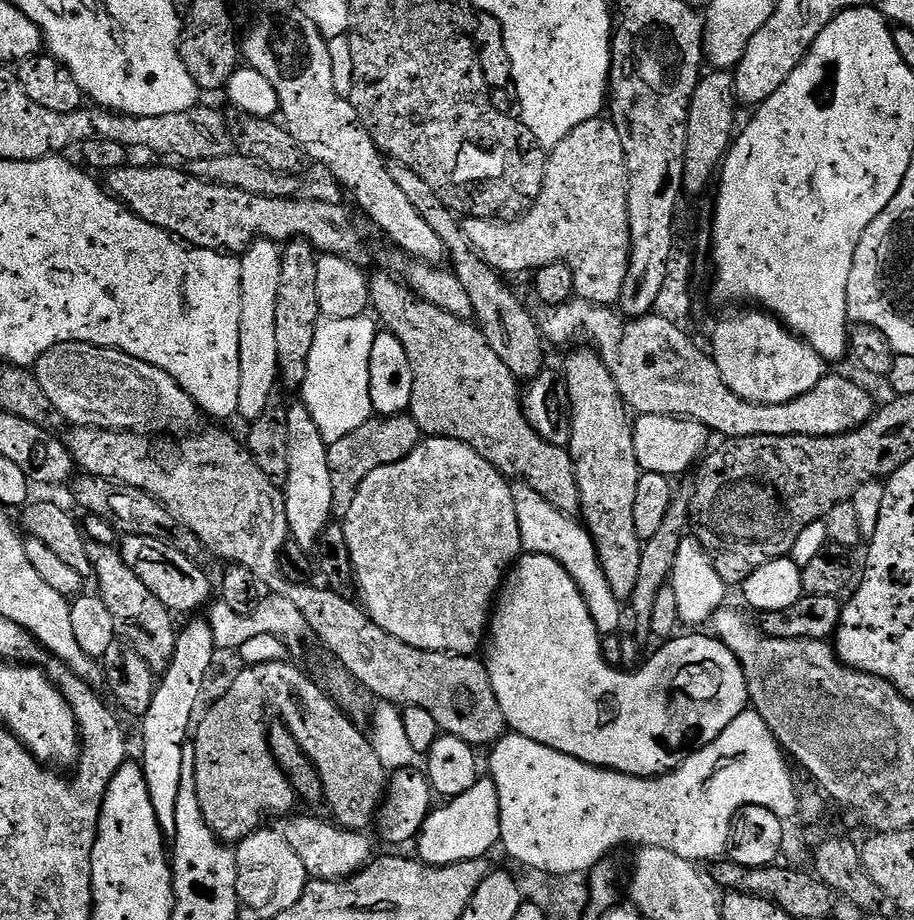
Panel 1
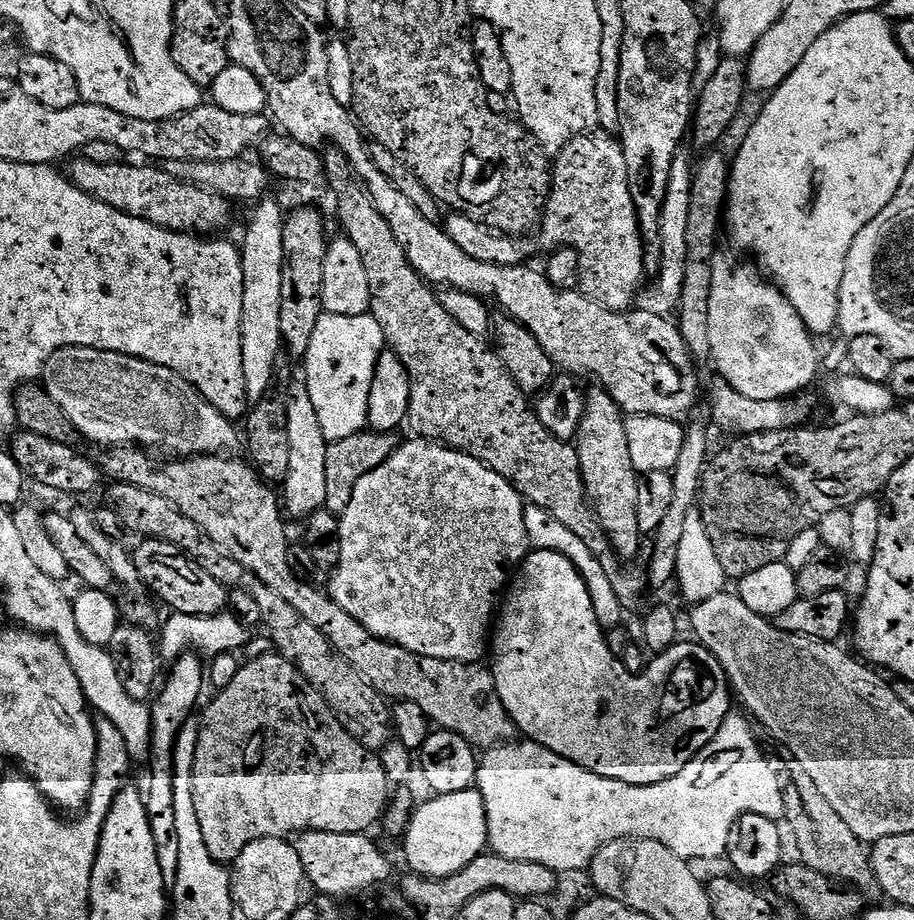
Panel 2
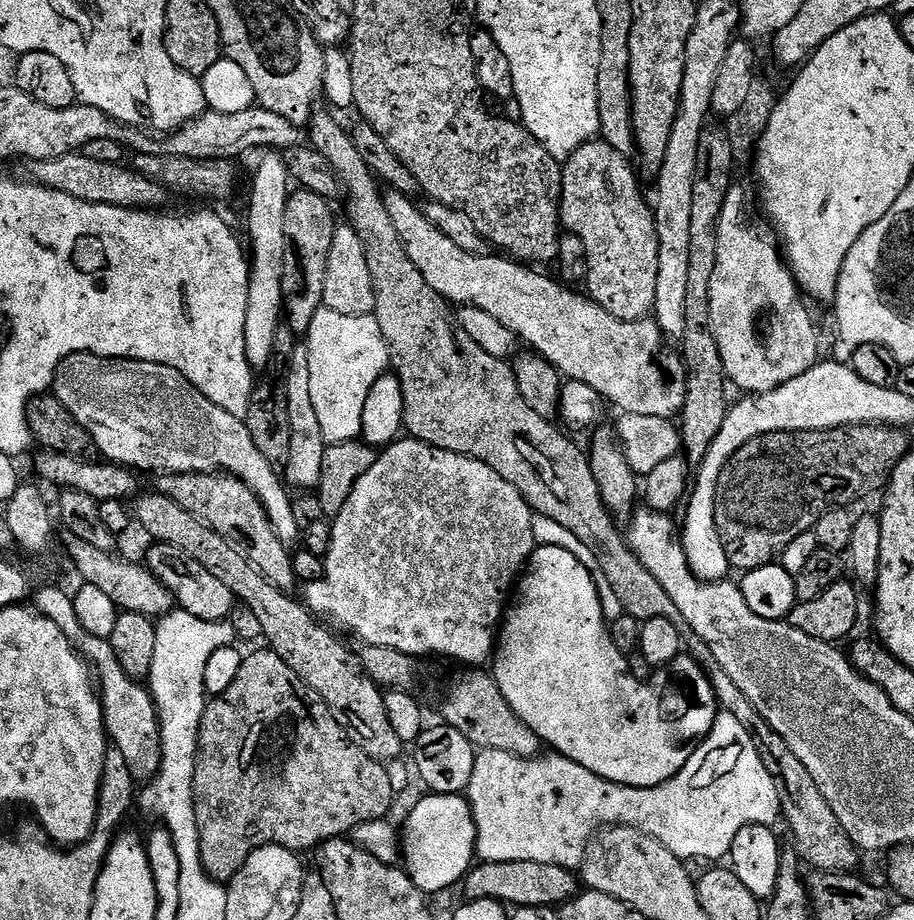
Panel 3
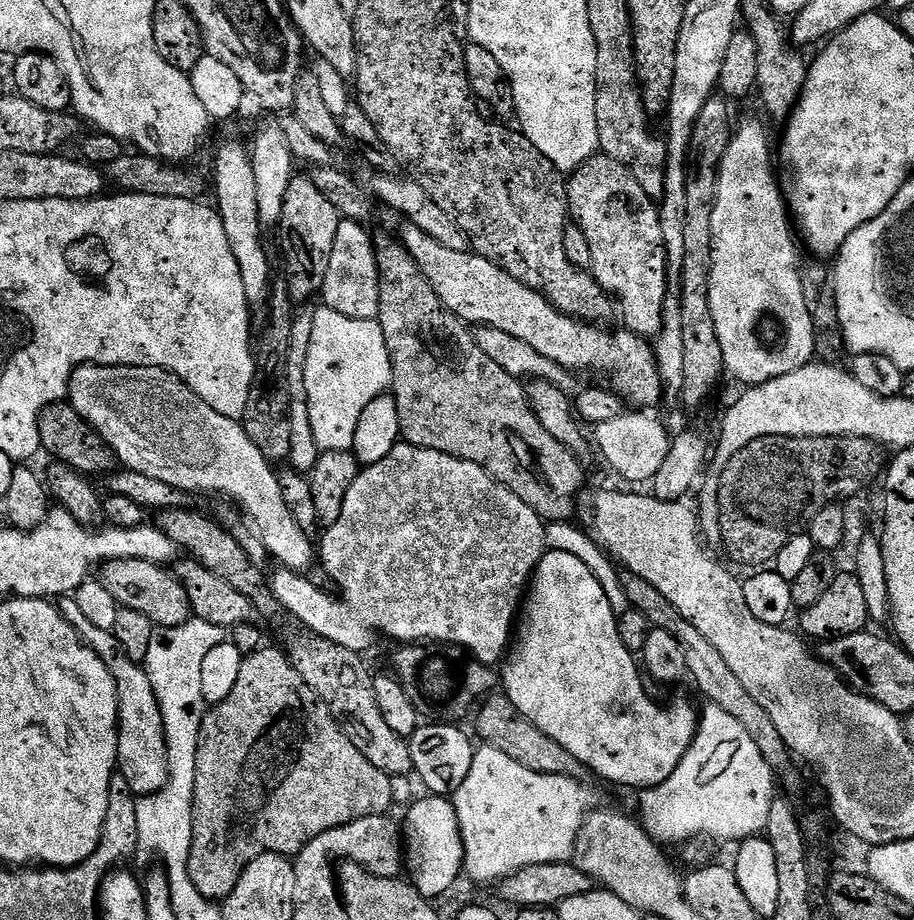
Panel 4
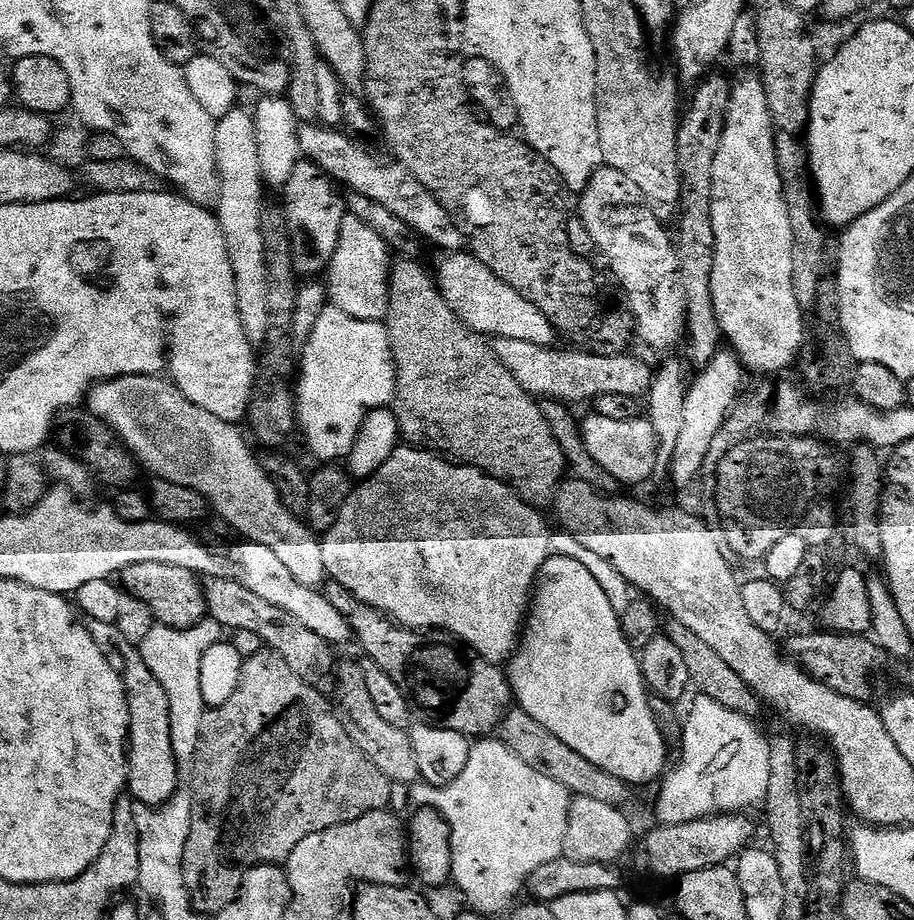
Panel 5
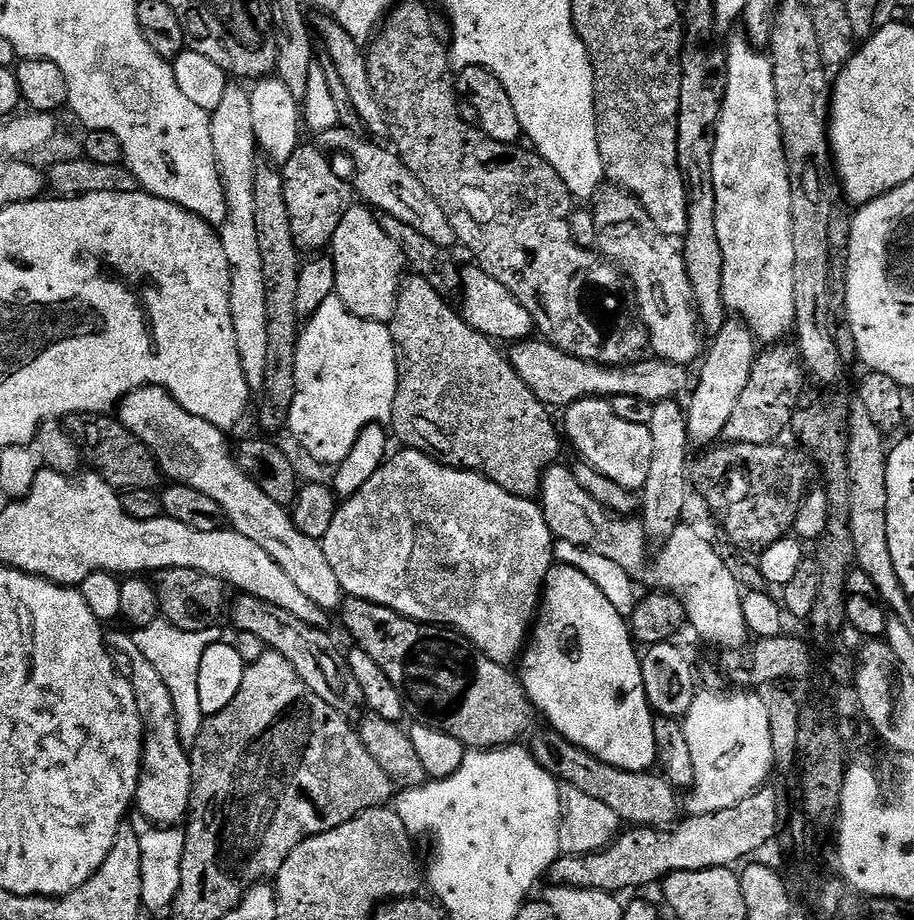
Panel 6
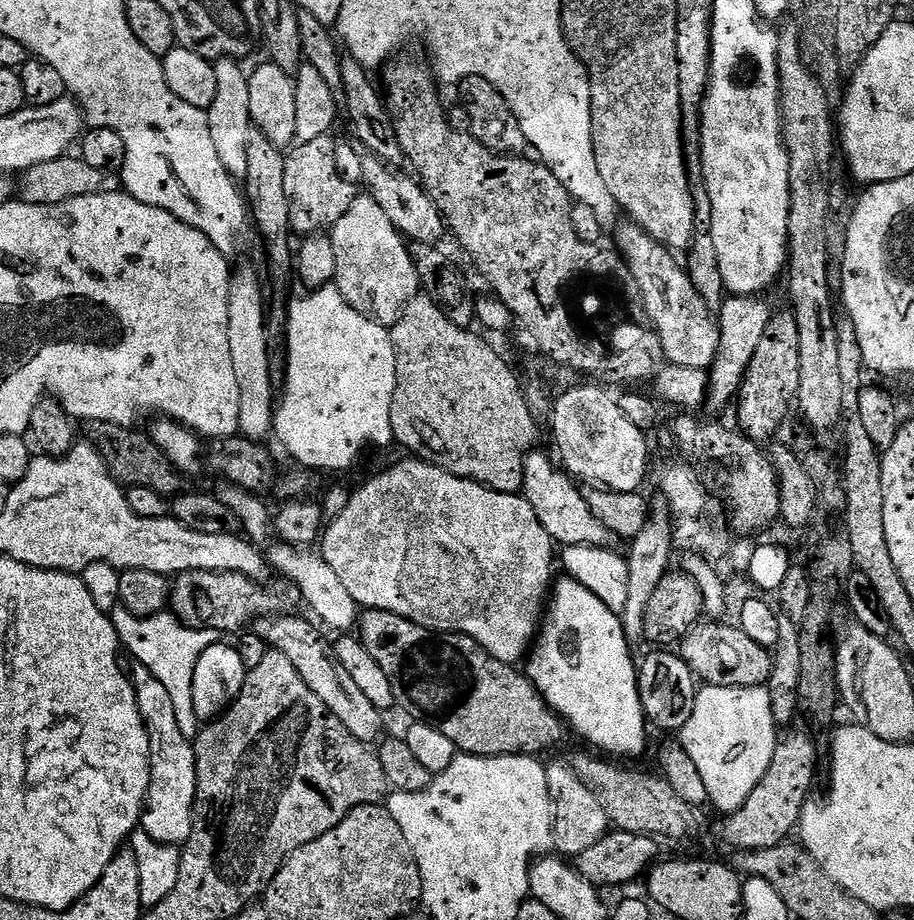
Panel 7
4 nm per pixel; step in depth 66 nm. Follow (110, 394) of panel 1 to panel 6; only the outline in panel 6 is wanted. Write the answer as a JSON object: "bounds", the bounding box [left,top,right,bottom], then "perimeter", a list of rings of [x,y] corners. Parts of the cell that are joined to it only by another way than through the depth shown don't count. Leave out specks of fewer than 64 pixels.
{"bounds":[118,388,342,609],"perimeter":[[[139,388],[125,396],[118,405],[120,425],[145,449],[152,451],[156,464],[169,476],[173,484],[193,487],[218,502],[223,519],[238,534],[258,542],[282,570],[314,602],[317,608],[339,609],[342,589],[330,562],[326,562],[324,545],[314,538],[306,538],[292,521],[289,509],[274,502],[236,464],[233,449],[221,429],[187,412],[164,388]]]}

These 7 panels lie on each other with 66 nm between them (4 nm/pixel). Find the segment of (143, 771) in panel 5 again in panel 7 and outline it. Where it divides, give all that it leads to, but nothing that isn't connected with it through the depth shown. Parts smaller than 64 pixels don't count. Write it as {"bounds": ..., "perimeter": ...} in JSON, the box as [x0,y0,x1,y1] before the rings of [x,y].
{"bounds":[130,663,196,846],"perimeter":[[[133,663],[130,679],[136,691],[138,710],[150,738],[150,786],[144,813],[140,815],[139,827],[154,842],[183,846],[190,838],[192,811],[196,797],[196,755],[192,749],[193,741],[178,726],[174,715],[174,702],[166,691],[166,686],[146,670],[146,666]]]}

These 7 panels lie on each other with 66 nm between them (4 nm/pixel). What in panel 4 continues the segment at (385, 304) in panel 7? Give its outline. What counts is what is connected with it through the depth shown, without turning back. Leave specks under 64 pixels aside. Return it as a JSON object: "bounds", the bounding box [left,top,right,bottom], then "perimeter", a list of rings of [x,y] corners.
{"bounds":[322,219,380,320],"perimeter":[[[341,219],[338,234],[334,237],[334,250],[330,250],[330,267],[326,270],[326,282],[322,289],[323,307],[338,310],[338,314],[346,314],[346,318],[359,320],[376,320],[380,314],[380,275],[376,262],[376,248],[373,237],[368,237],[369,229],[352,220]]]}

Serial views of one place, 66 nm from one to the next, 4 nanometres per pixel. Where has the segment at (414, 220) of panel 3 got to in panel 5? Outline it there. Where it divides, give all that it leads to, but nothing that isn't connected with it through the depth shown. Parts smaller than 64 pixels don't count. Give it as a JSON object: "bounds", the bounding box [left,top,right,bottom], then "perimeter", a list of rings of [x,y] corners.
{"bounds":[434,250,558,348],"perimeter":[[[461,250],[445,255],[444,261],[440,264],[440,269],[434,272],[434,279],[440,289],[440,295],[444,298],[444,303],[450,306],[450,310],[457,316],[467,328],[480,333],[485,338],[519,338],[521,342],[534,342],[534,346],[551,348],[557,343],[558,333],[552,324],[532,302],[522,298],[518,290],[506,286],[506,282],[499,280],[493,272],[484,265],[478,257]]]}

